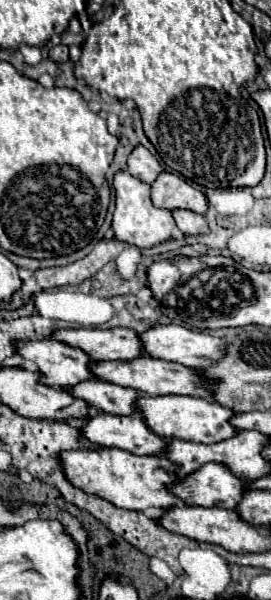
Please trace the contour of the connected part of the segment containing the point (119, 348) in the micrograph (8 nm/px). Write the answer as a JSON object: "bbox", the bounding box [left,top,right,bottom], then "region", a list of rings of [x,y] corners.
{"bbox":[50,327,140,359],"region":[[[80,327],[80,329],[56,329],[50,339],[56,339],[64,345],[82,349],[92,359],[134,359],[140,357],[140,341],[136,331],[124,327],[98,329],[98,327]]]}

